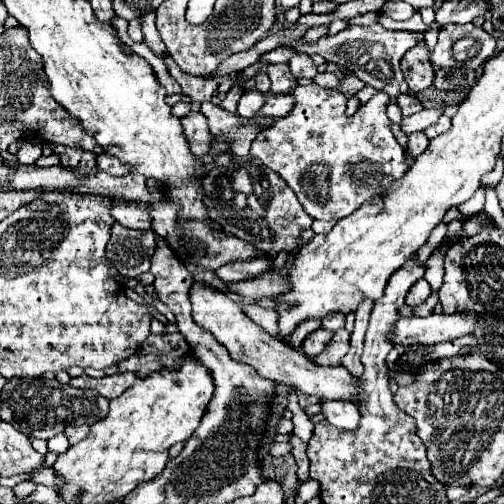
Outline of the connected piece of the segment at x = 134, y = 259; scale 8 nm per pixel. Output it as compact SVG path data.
M114 222L112 238L106 246L106 258L122 276L134 278L150 270L150 256L154 254L156 236L152 230L126 230Z

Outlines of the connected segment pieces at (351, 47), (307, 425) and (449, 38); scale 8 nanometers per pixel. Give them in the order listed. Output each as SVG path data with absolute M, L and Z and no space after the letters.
M374 24L374 26L370 26L370 28L364 28L364 26L348 26L346 30L342 30L342 32L338 32L338 34L334 34L334 36L324 36L324 38L320 38L318 42L312 42L312 44L306 44L304 40L294 40L292 44L288 44L288 46L292 46L292 48L296 48L298 52L304 52L304 54L328 54L328 62L334 62L334 64L342 64L342 66L348 66L348 70L352 72L352 74L356 74L360 80L364 80L368 86L374 86L374 88L378 88L378 90L382 90L382 92L386 92L388 96L392 96L392 98L396 98L400 92L408 92L408 86L406 86L406 82L404 82L404 76L402 76L402 72L400 72L400 60L402 60L402 56L404 56L404 52L406 50L410 50L414 44L418 44L418 42L424 42L424 32L410 32L410 30L386 30L386 28L382 28L380 24Z
M292 390L290 392L290 398L288 398L288 410L292 410L292 414L294 414L294 418L292 418L292 422L294 422L294 434L302 440L302 442L310 442L310 438L312 438L312 430L314 430L314 422L304 414L304 410L298 406L298 398L296 398L296 392Z
M450 24L440 28L430 62L436 68L476 70L494 56L496 40L474 24Z

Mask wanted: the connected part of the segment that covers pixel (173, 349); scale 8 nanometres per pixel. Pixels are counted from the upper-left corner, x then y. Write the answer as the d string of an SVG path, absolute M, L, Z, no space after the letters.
M150 334L140 346L140 352L122 360L118 366L122 372L136 372L138 378L176 364L190 350L182 334Z

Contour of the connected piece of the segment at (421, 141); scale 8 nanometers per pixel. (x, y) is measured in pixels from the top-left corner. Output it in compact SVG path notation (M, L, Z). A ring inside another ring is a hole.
M424 132L410 134L410 136L408 136L408 148L406 148L406 152L408 152L410 156L418 156L418 154L422 154L422 152L426 150L426 146L428 146L428 138L426 138Z

